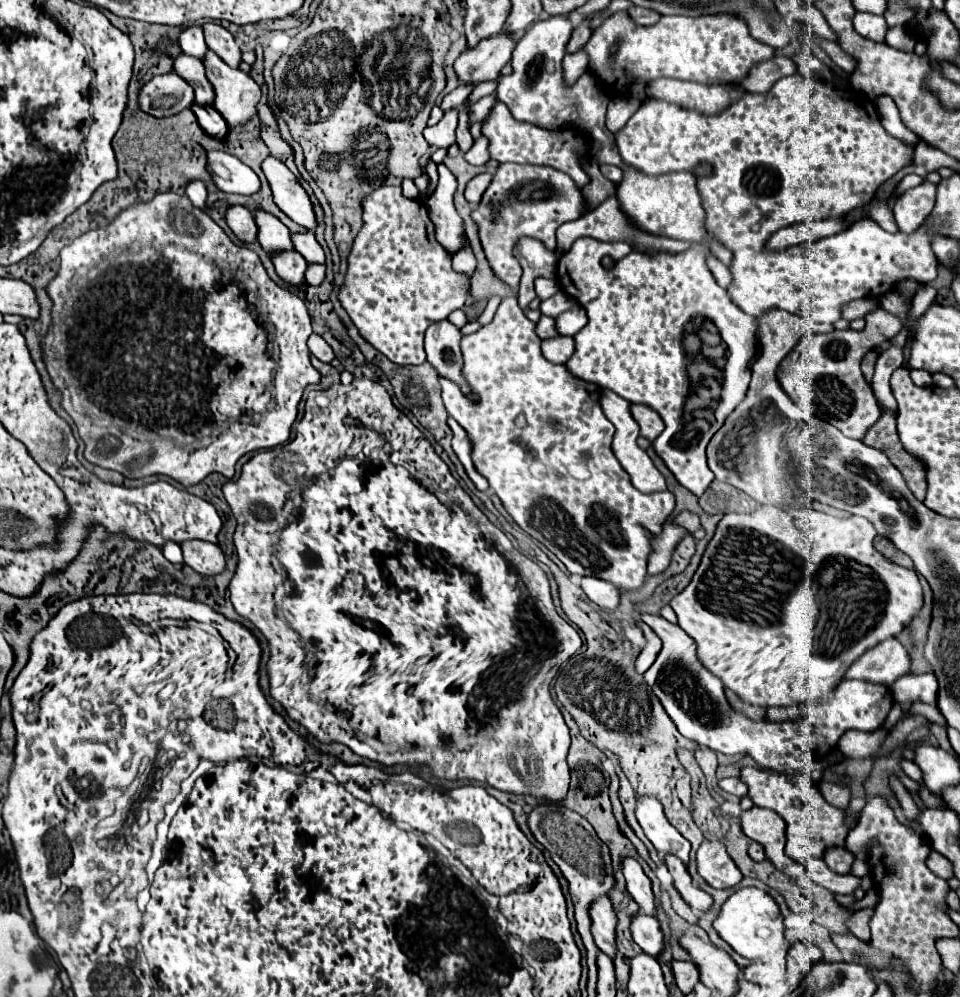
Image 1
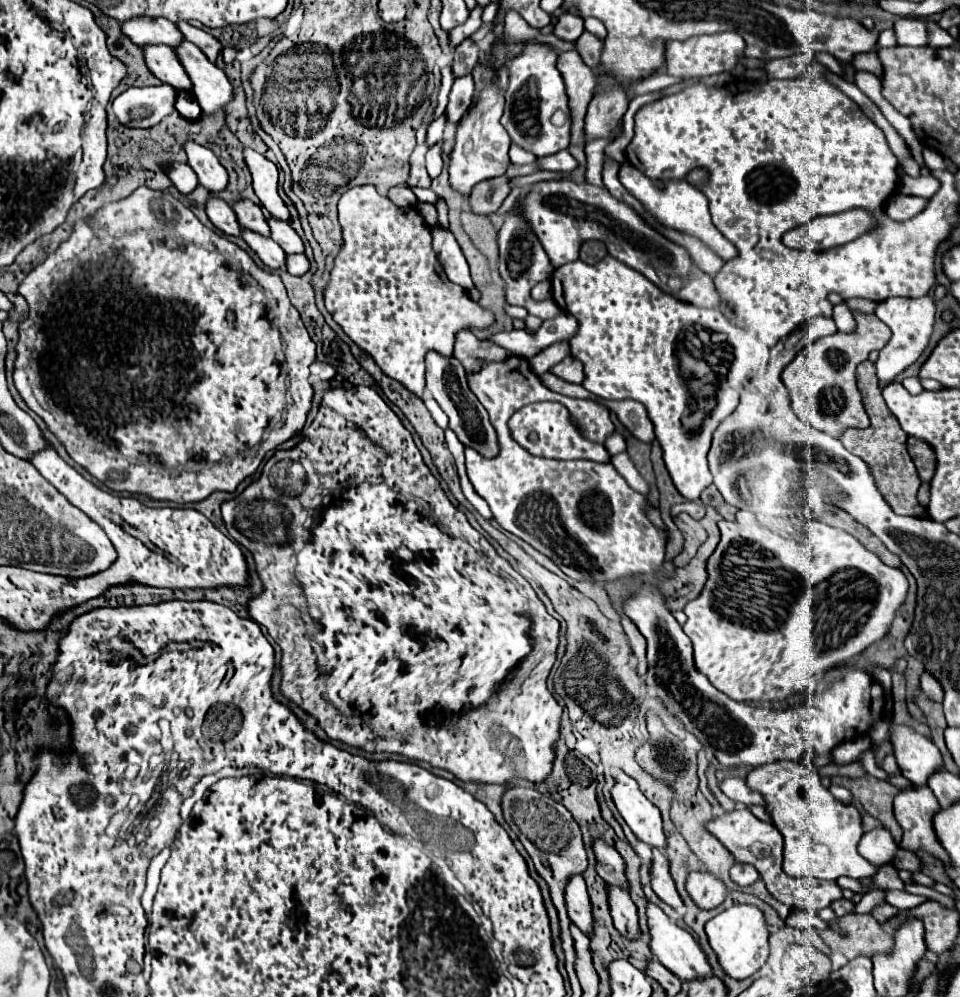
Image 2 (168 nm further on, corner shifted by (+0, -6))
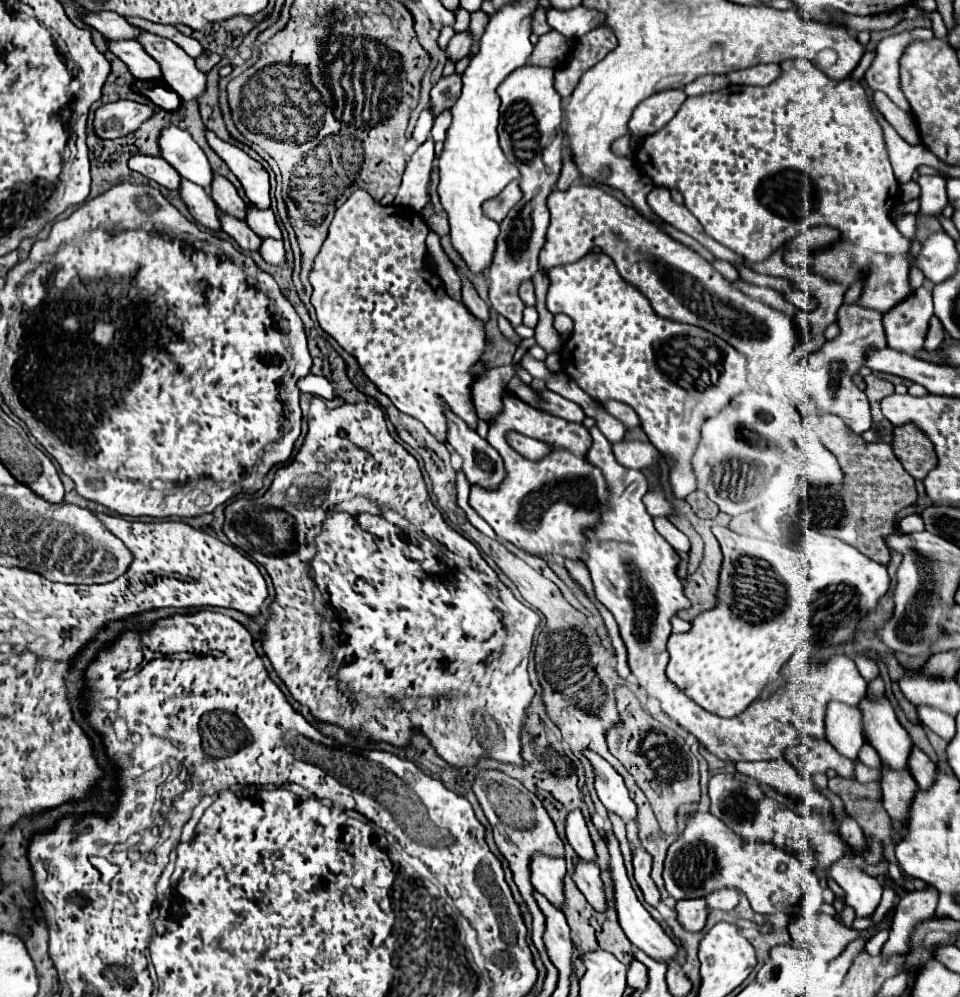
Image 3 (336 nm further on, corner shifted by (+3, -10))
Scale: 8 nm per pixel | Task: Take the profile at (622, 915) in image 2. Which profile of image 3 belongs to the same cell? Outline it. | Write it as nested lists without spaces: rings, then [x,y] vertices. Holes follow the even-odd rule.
[[[578,860],[574,876],[572,876],[574,884],[578,886],[578,890],[586,896],[586,900],[596,908],[596,910],[604,910],[606,908],[606,900],[604,900],[604,884],[600,880],[600,870],[596,866],[596,862],[586,862],[586,860]]]

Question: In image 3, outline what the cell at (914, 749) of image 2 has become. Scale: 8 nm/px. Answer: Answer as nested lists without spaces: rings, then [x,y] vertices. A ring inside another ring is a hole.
[[[864,698],[858,704],[862,714],[864,740],[878,752],[884,766],[892,770],[906,768],[912,740],[900,726],[888,698]]]

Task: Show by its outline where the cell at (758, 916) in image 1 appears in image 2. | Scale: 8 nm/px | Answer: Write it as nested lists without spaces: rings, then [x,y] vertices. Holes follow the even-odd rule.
[[[737,904],[723,912],[719,912],[715,918],[711,918],[705,926],[705,932],[709,936],[711,948],[717,952],[721,966],[725,972],[737,980],[747,978],[755,974],[769,958],[769,930],[765,914],[753,906],[753,904]]]

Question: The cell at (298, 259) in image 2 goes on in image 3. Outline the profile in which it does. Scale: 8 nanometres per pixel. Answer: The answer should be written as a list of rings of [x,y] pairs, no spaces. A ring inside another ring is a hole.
[[[262,238],[260,244],[260,256],[274,266],[284,264],[284,248],[282,248],[282,240],[274,240],[274,238]]]

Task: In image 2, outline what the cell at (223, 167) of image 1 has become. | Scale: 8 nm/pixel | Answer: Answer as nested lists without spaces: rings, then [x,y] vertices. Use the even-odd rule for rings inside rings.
[[[187,142],[185,152],[189,158],[189,166],[195,170],[201,186],[205,186],[209,192],[221,192],[227,188],[229,172],[211,150],[195,142]]]

